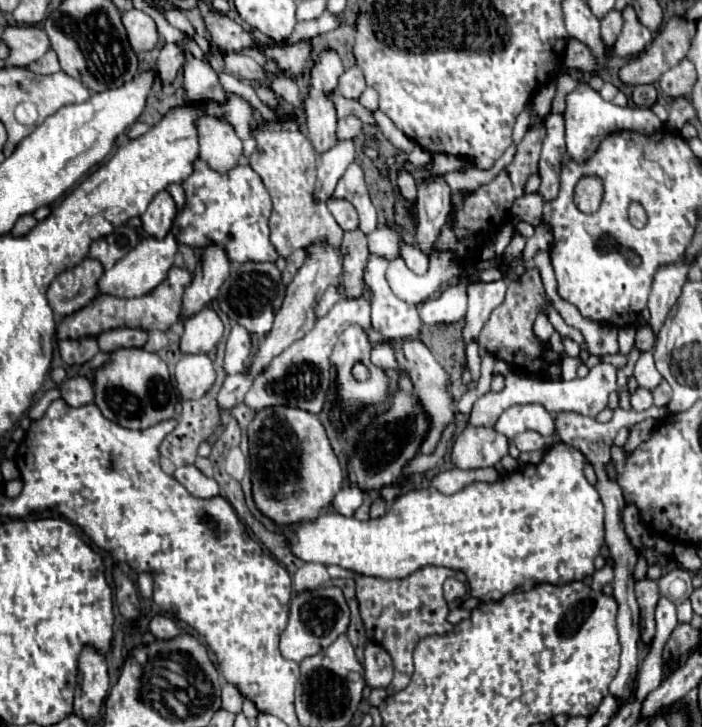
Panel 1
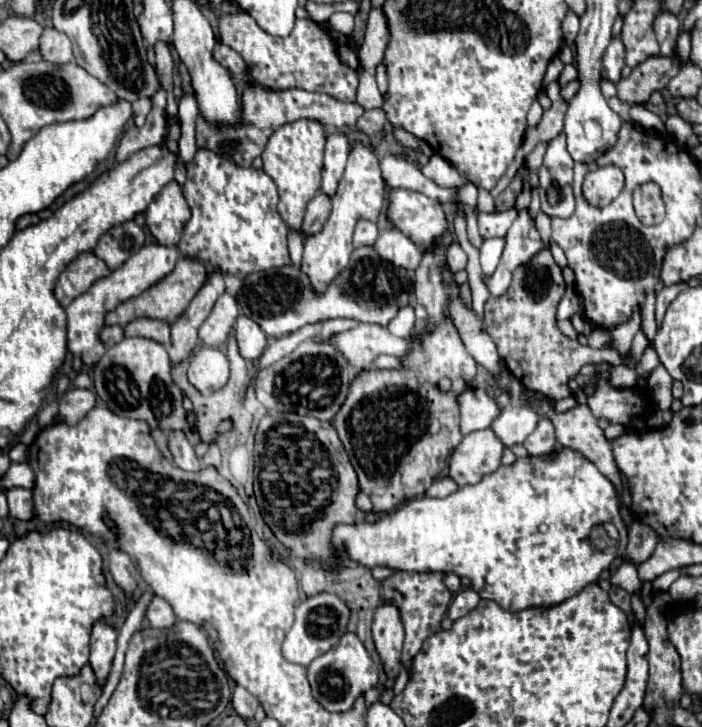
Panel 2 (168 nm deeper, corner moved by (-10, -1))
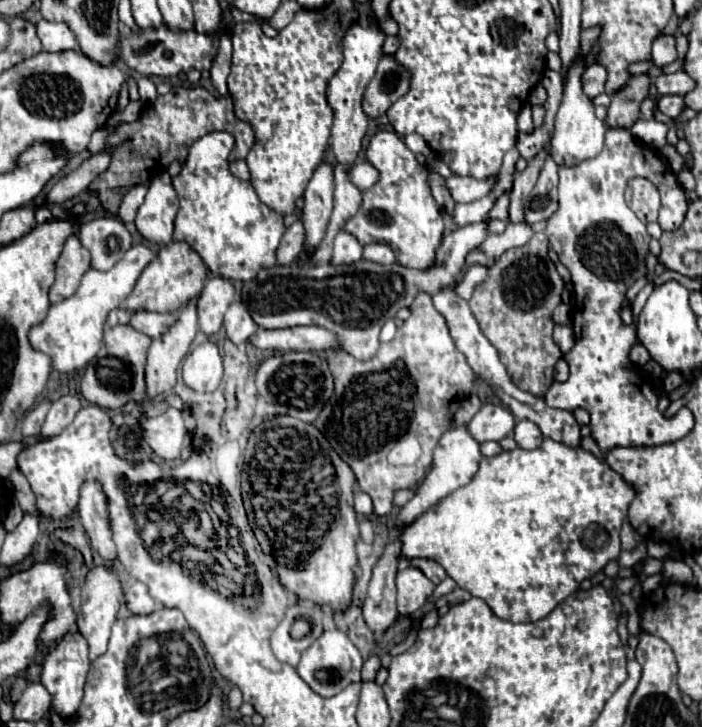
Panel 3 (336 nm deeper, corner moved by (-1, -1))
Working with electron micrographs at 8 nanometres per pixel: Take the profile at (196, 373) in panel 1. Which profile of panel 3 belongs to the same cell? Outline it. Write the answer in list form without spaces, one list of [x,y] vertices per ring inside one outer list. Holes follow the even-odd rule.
[[[213,342],[195,346],[183,360],[183,382],[195,392],[213,392],[221,384],[223,364]]]

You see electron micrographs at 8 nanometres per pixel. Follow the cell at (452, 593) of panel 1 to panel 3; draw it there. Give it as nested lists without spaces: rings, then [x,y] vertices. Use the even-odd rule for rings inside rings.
[[[415,558],[415,560],[409,560],[409,562],[411,562],[411,566],[419,568],[433,584],[441,584],[447,578],[447,572],[433,560],[417,560]]]

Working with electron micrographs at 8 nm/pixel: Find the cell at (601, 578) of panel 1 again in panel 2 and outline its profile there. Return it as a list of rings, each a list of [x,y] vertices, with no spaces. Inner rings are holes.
[[[626,562],[616,570],[616,574],[610,578],[610,582],[612,582],[614,586],[624,588],[628,594],[634,594],[636,590],[642,588],[642,582],[640,582],[640,578],[638,578],[636,566],[634,566],[634,564],[626,564]]]

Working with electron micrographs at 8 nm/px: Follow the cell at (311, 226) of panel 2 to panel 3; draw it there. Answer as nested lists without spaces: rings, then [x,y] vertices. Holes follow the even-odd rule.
[[[295,220],[295,224],[289,226],[281,238],[281,244],[277,250],[277,262],[279,264],[291,264],[295,260],[295,256],[299,254],[299,250],[303,248],[303,240],[305,240],[303,222]]]

